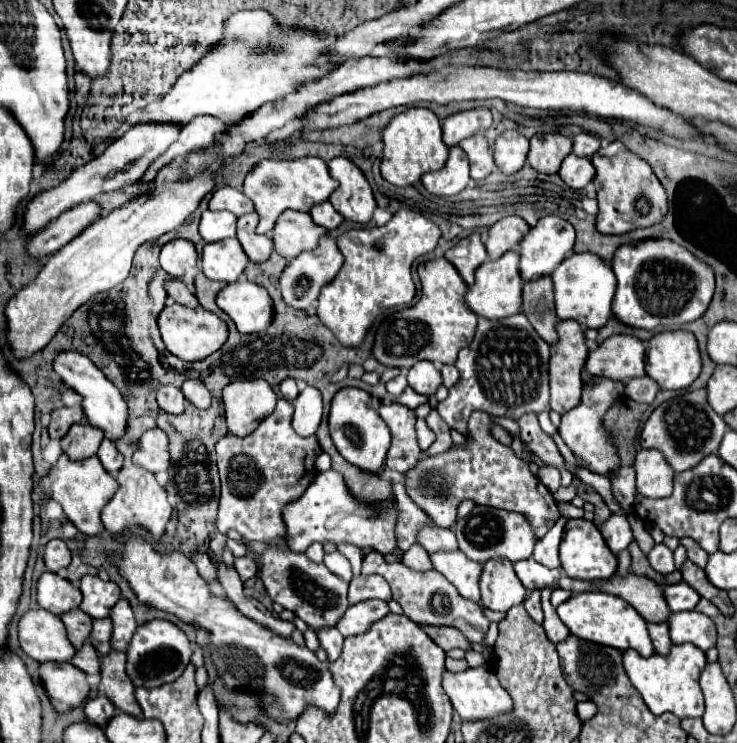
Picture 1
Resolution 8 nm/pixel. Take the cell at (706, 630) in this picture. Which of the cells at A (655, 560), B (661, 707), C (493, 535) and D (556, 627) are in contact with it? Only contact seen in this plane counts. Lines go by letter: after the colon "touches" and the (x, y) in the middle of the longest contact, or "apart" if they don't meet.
A: apart
B: touches (690, 643)
C: apart
D: apart

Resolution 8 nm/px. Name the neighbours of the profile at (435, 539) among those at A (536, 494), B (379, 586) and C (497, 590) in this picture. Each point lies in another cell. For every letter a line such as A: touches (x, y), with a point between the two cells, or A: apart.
A: touches (441, 527)
B: apart
C: apart

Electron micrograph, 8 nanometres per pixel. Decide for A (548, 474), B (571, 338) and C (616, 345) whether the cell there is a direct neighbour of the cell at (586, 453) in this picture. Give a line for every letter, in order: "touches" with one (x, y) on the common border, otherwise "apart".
A: apart
B: touches (580, 397)
C: touches (605, 377)

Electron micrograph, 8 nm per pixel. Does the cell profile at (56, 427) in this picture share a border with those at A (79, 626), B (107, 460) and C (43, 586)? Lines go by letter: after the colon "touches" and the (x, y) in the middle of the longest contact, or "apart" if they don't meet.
A: apart
B: apart
C: apart

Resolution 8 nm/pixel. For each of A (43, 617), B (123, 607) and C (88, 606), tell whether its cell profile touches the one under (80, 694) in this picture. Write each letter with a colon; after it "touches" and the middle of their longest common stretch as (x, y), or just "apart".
A: touches (54, 661)
B: apart
C: apart

